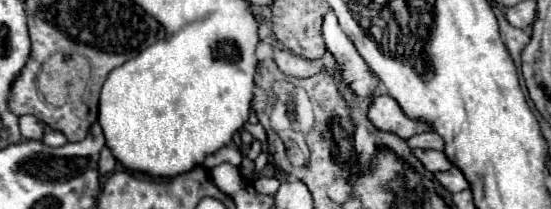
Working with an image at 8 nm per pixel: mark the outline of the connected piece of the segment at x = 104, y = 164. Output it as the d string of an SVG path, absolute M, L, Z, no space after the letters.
M103 148L101 150L101 158L99 158L99 172L101 174L111 174L113 170L115 170L115 158L113 158L113 154L111 154L111 150L109 148Z

